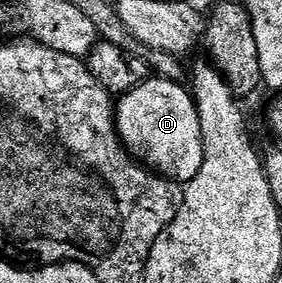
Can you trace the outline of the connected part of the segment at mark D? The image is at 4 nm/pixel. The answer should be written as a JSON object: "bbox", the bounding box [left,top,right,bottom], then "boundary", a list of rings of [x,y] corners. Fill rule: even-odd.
{"bbox":[116,77,204,185],"boundary":[[[149,77],[139,82],[132,90],[127,91],[116,103],[116,122],[118,137],[122,146],[141,166],[165,177],[173,179],[179,185],[190,182],[196,173],[200,173],[200,165],[204,161],[202,134],[200,133],[200,117],[194,104],[194,96],[189,90],[185,91],[182,83],[173,83],[171,79]]]}

